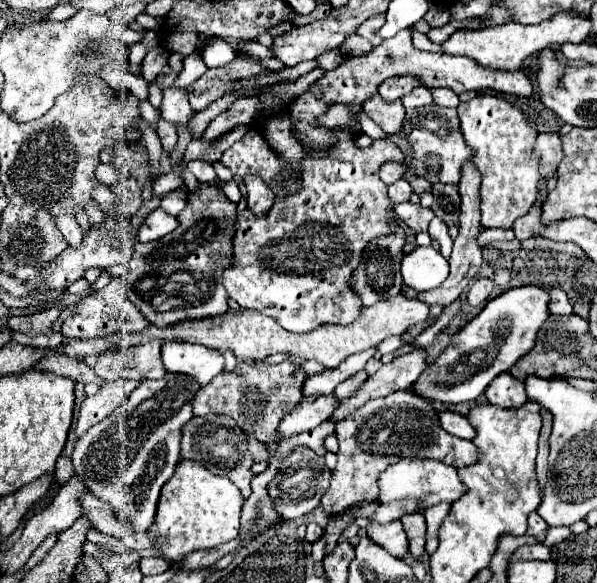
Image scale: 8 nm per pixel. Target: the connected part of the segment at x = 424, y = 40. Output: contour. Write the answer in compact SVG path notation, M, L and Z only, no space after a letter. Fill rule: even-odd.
M411 29L411 36L415 48L429 52L441 52L440 45L437 45L429 40L426 34L418 32L416 29Z

